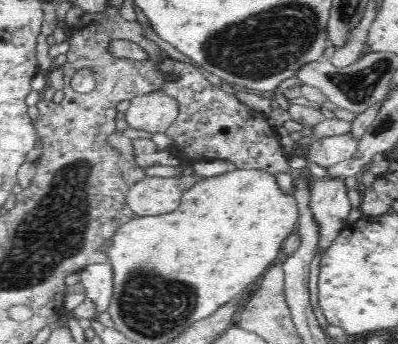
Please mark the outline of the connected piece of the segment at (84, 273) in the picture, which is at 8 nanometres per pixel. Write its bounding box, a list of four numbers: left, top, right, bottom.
[78,263,113,319]

